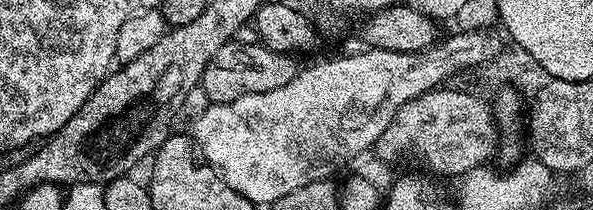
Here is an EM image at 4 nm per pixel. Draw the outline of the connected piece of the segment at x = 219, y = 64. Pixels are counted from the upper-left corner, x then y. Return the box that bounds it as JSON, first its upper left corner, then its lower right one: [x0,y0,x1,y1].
[200,42,300,104]

